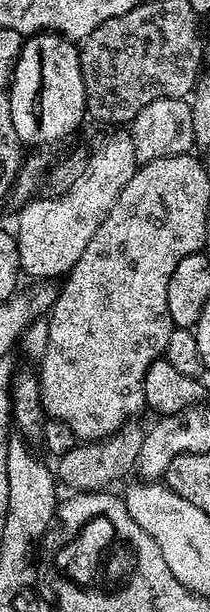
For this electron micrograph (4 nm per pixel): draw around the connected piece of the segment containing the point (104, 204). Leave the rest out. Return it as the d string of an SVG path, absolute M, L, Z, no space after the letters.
M113 130L98 147L83 170L83 178L62 196L46 195L45 200L33 200L17 216L17 253L20 271L29 278L59 278L67 274L79 262L79 254L87 250L87 242L99 230L101 220L107 218L119 190L131 182L139 165L135 158L134 143L128 131Z

